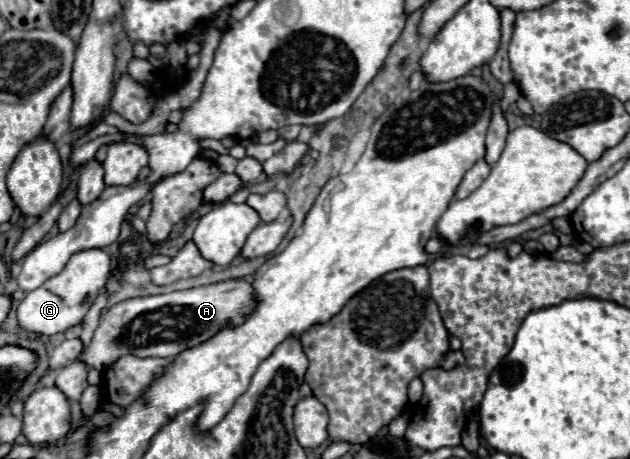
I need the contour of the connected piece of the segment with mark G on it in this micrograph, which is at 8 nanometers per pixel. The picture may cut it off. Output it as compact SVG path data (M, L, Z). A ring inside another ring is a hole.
M90 248L90 250L76 252L60 274L46 280L44 286L26 294L26 298L18 306L20 326L36 334L50 336L56 332L64 332L70 326L82 322L88 308L94 304L98 292L106 286L110 270L112 270L112 258L106 250Z

